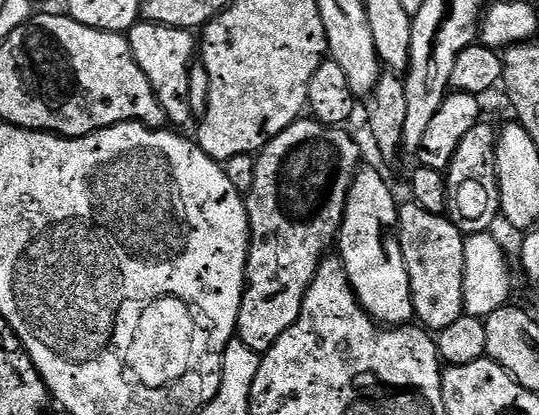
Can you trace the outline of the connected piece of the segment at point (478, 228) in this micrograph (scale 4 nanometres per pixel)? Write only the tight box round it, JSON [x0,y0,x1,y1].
[446,122,500,232]

